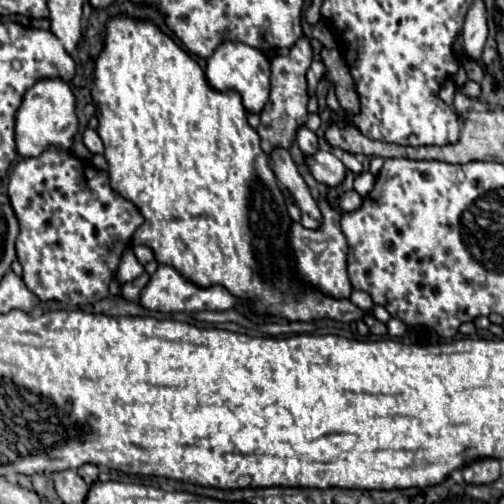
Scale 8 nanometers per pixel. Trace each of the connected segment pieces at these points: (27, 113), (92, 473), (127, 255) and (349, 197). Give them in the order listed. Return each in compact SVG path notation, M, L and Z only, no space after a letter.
M59 77L39 79L31 89L27 89L23 103L15 117L15 143L21 157L39 157L49 145L57 149L69 149L73 135L77 131L75 99L69 85Z
M81 465L81 467L77 469L77 473L83 477L83 481L87 481L87 483L91 485L91 483L97 481L99 469L97 469L97 465Z
M129 247L129 249L123 253L123 257L121 257L121 263L119 263L119 269L117 269L117 279L119 279L121 283L127 283L127 281L137 279L143 271L145 271L143 265L137 261L137 257L133 255L133 251L131 251L131 247Z
M347 191L347 195L343 195L339 201L343 211L355 211L355 209L359 209L361 203L363 203L363 197L357 191Z

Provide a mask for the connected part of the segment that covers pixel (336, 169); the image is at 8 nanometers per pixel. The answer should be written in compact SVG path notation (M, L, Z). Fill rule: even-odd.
M317 151L313 155L305 155L305 165L319 183L329 187L341 185L347 175L345 165L331 151Z

